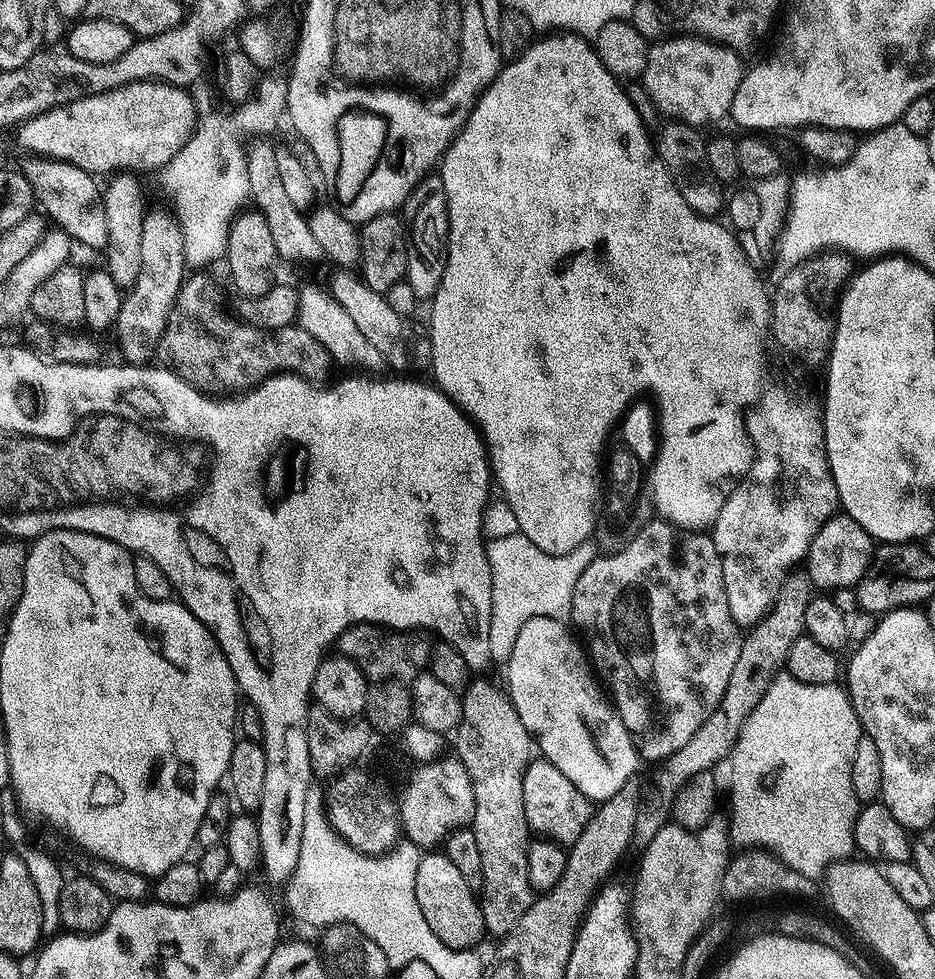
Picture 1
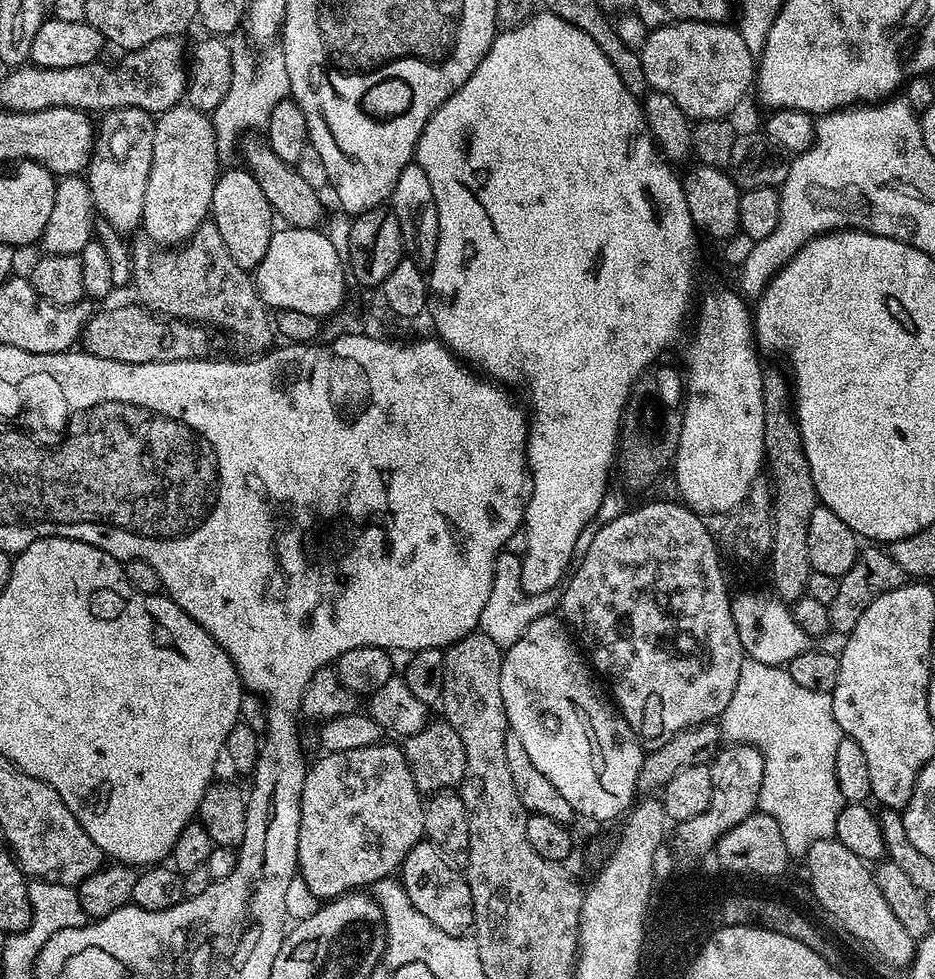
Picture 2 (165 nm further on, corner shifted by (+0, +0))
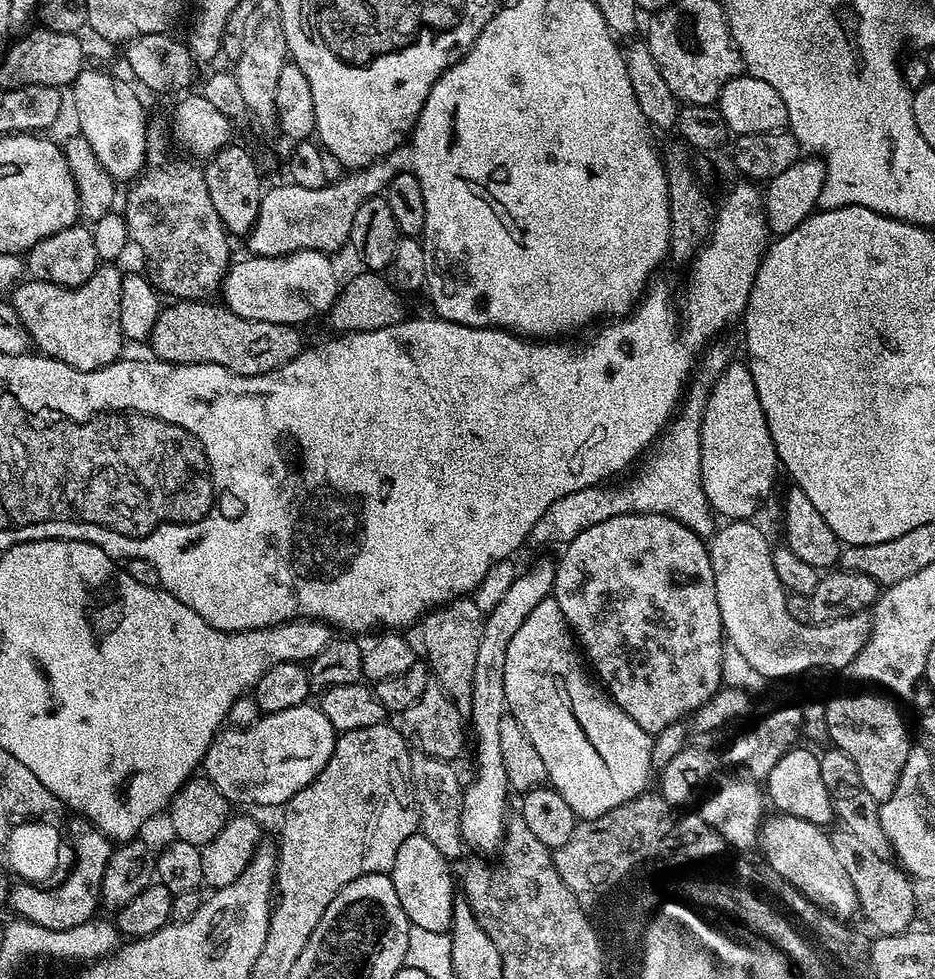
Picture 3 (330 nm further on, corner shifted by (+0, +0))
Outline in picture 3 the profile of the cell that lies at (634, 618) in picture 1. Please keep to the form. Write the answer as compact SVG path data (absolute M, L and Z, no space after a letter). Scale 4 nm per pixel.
M627 513L624 516L608 518L584 530L572 541L563 545L564 553L561 554L560 560L555 561L556 577L552 587L552 596L562 610L564 621L578 637L578 644L582 652L582 647L584 647L583 655L586 660L586 655L588 655L589 662L596 667L597 674L595 675L614 703L634 722L638 722L638 726L642 726L644 732L649 734L666 730L666 726L691 717L692 713L701 708L703 704L710 702L710 698L722 687L722 654L726 637L722 615L719 613L718 602L715 600L714 570L711 569L708 547L709 545L705 543L700 534L687 528L672 516L664 516L662 513Z

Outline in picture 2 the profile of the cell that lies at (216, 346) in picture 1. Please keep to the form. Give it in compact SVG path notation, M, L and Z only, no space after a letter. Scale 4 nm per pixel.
M205 222L200 225L194 235L182 246L160 246L153 244L147 238L132 240L132 278L140 295L139 303L149 312L159 314L170 320L191 321L193 324L216 328L229 328L236 344L244 354L263 354L273 347L274 328L270 323L269 309L265 307L256 291L256 281L250 275L249 269L238 266L234 258L230 258L230 250L226 250L226 242L222 242L222 234L218 234L215 224Z

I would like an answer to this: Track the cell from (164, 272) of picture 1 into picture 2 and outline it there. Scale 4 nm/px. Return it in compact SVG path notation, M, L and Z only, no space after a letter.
M181 102L156 116L154 158L150 162L150 182L146 182L142 221L143 235L153 244L182 246L209 219L214 186L222 166L218 159L209 113Z

